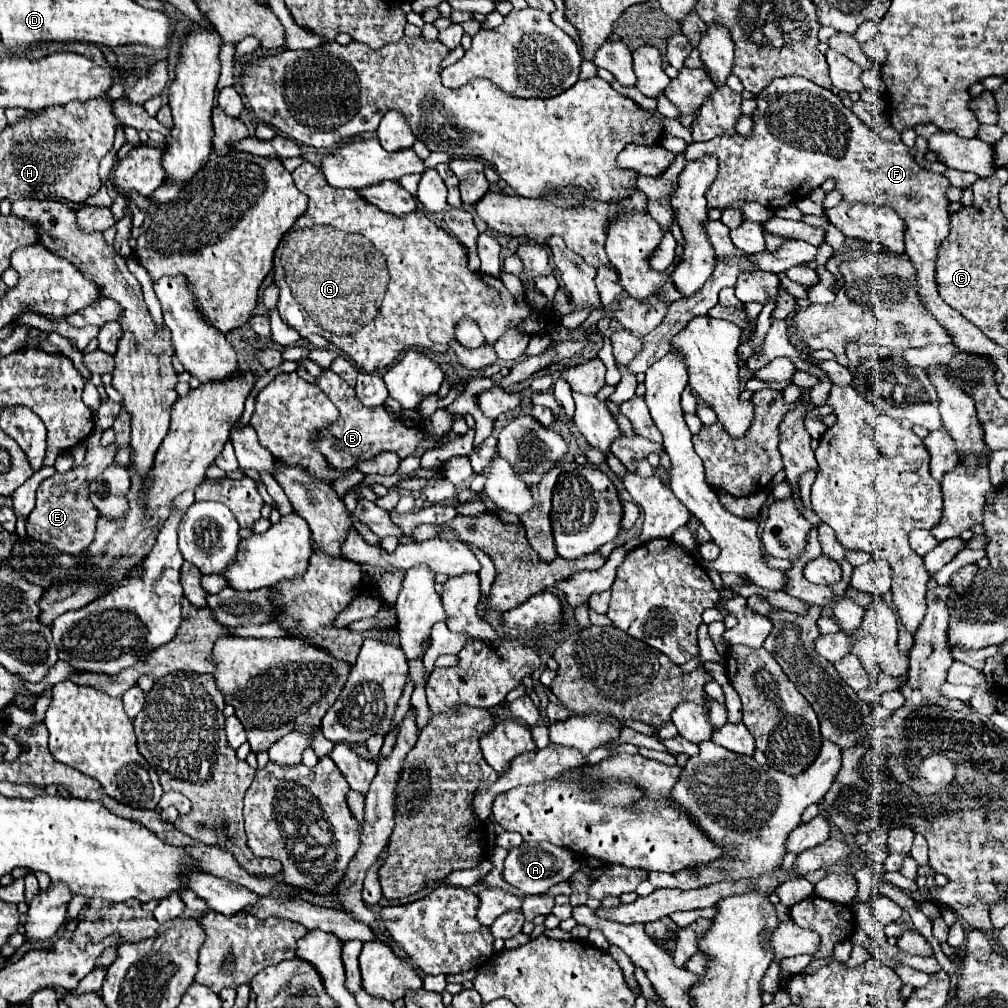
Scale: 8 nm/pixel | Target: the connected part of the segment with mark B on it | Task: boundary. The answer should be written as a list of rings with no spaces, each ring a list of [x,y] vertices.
[[[324,369],[320,379],[314,379],[314,383],[324,389],[324,393],[328,395],[328,399],[338,407],[340,411],[340,419],[332,425],[332,429],[322,431],[316,447],[318,451],[328,459],[328,463],[338,469],[338,471],[348,471],[356,465],[356,461],[364,461],[370,459],[382,451],[394,451],[398,453],[400,459],[404,459],[406,455],[412,455],[416,451],[416,447],[426,441],[428,433],[420,427],[420,425],[412,425],[408,427],[402,419],[394,419],[386,407],[362,407],[354,389],[344,383],[338,375],[334,375],[330,369]]]

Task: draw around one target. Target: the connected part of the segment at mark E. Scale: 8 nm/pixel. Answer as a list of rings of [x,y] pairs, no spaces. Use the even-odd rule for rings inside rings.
[[[94,429],[88,437],[88,449],[82,465],[68,473],[56,473],[54,477],[44,479],[40,483],[36,491],[36,507],[26,519],[28,535],[42,543],[50,543],[62,553],[72,553],[72,555],[82,553],[92,543],[98,521],[98,511],[88,499],[88,487],[94,481],[94,477],[98,477],[98,473],[102,473],[102,469],[106,469],[112,463],[114,453],[116,453],[114,445],[108,447],[100,445],[100,431]]]

